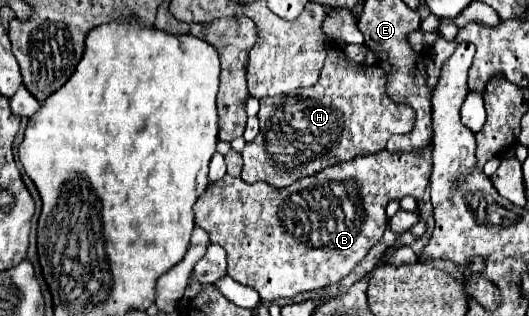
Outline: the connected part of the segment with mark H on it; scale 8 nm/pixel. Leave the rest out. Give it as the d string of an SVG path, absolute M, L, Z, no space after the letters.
M329 48L319 80L311 88L297 88L295 92L287 96L261 98L261 110L257 114L259 134L253 142L249 142L241 150L241 156L243 156L241 178L247 184L267 182L269 186L281 190L281 188L291 186L299 178L317 174L319 170L327 166L351 160L359 154L363 156L363 154L375 154L375 152L385 150L389 136L411 132L413 122L415 122L415 112L409 106L395 104L387 96L385 84L387 84L387 76L377 64L373 66L355 64L347 60L341 48Z

